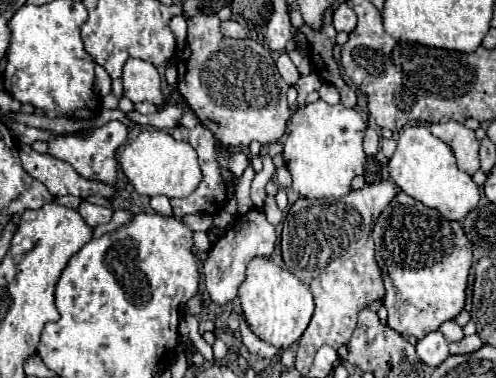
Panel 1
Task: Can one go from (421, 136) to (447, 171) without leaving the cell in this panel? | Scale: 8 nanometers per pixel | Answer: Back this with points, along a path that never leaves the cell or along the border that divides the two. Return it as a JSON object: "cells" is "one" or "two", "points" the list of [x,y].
{"cells":"one","points":[[441,172]]}

